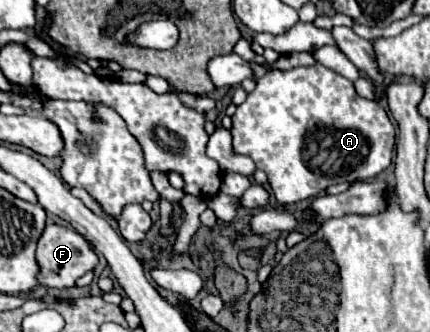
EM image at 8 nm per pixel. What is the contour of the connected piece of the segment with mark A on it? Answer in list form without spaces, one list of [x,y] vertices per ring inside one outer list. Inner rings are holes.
[[[321,64],[267,72],[259,78],[255,90],[247,94],[247,100],[237,106],[231,120],[233,152],[249,156],[255,166],[267,174],[269,186],[279,204],[301,202],[331,184],[375,178],[391,164],[395,146],[395,128],[385,108],[375,100],[361,98],[351,80]]]

